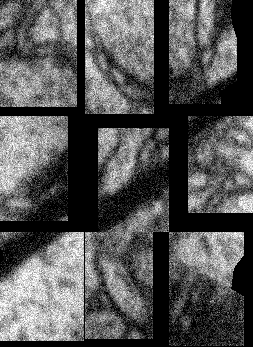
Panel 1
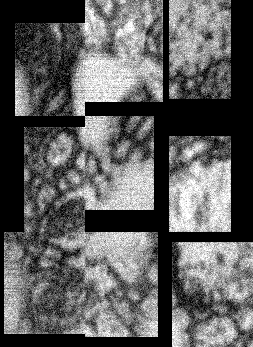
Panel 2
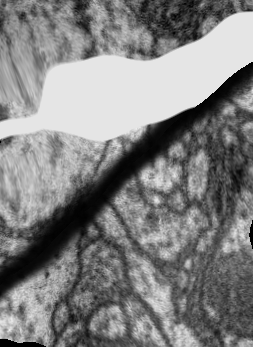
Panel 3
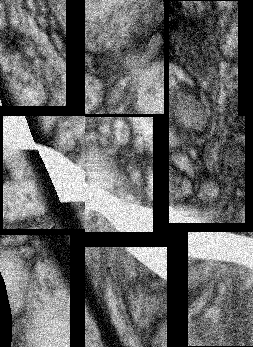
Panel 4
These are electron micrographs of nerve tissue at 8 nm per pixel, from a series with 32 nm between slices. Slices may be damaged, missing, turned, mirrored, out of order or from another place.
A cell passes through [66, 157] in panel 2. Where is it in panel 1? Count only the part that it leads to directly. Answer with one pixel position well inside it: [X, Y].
[196, 181]

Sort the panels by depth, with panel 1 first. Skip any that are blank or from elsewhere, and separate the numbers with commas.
1, 4, 3, 2

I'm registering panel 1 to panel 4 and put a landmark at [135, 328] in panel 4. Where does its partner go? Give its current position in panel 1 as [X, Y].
[142, 289]

